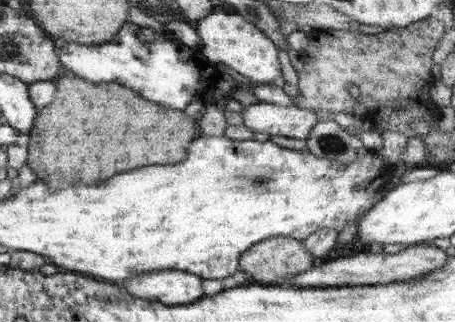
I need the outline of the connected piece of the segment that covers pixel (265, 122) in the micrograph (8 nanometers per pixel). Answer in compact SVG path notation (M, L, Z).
M268 102L248 105L241 110L244 125L254 132L274 136L287 136L308 140L310 132L318 124L318 114L314 111L289 107Z

